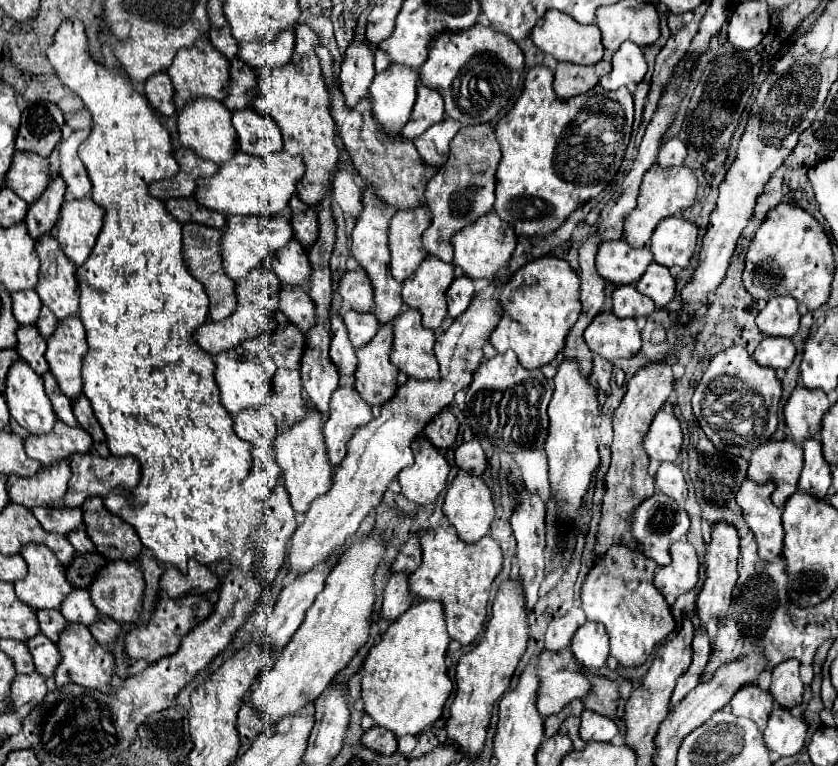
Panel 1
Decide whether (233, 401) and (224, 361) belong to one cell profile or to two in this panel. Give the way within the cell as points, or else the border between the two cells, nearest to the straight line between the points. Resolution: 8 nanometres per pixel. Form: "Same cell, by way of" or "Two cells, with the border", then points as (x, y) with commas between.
Same cell, by way of (231, 381)

